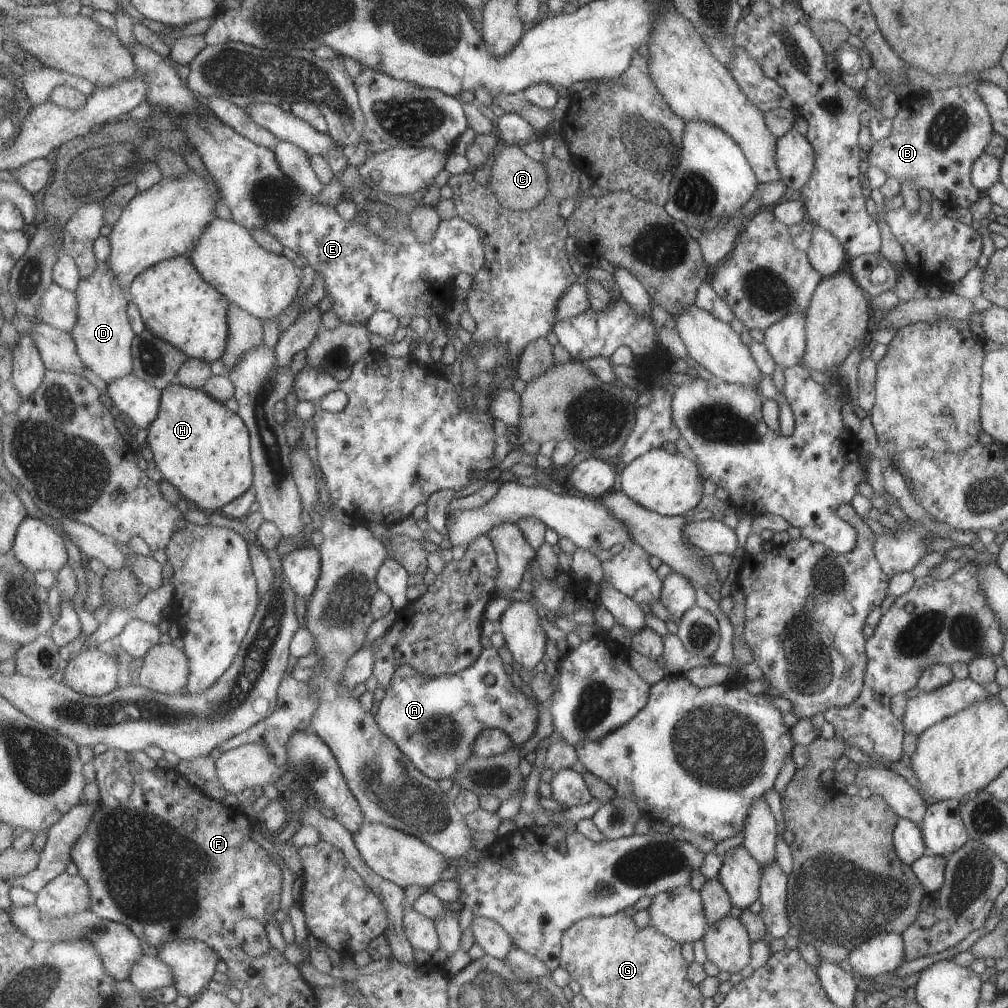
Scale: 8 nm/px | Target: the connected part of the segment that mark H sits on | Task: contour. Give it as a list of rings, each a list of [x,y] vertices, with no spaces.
[[[172,383],[163,391],[161,412],[147,432],[148,454],[153,456],[164,478],[183,494],[189,505],[206,513],[221,513],[227,504],[254,486],[250,428],[238,413],[231,412],[223,402],[212,398],[205,390]]]

